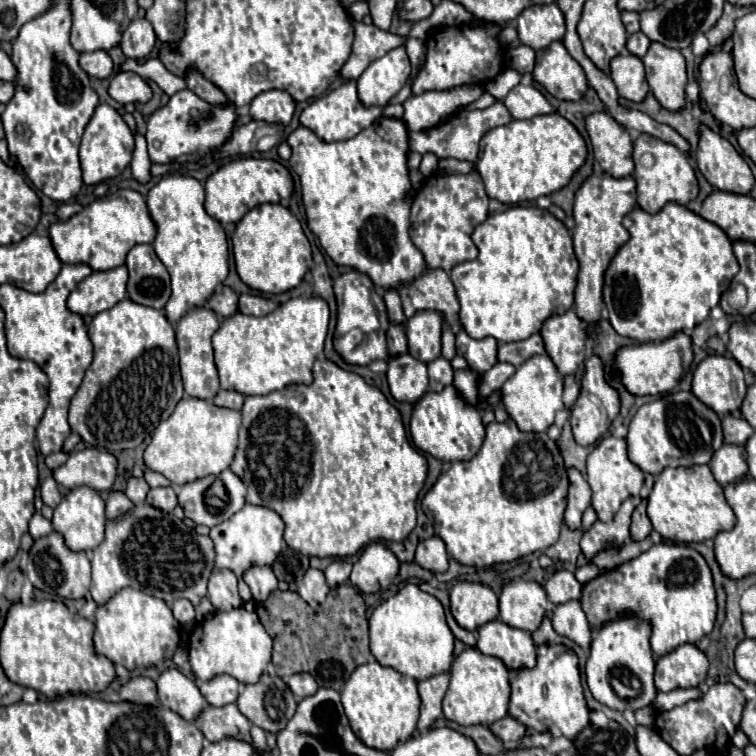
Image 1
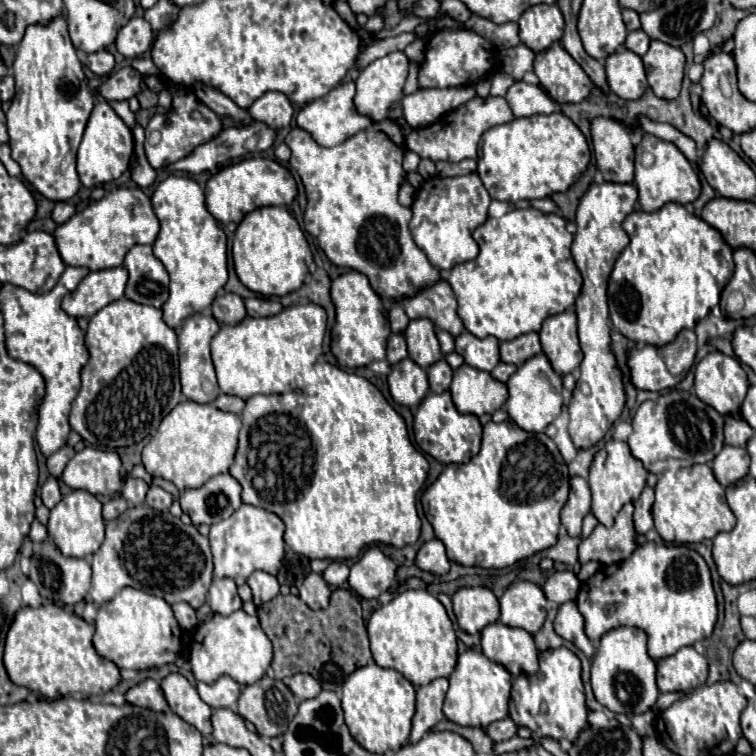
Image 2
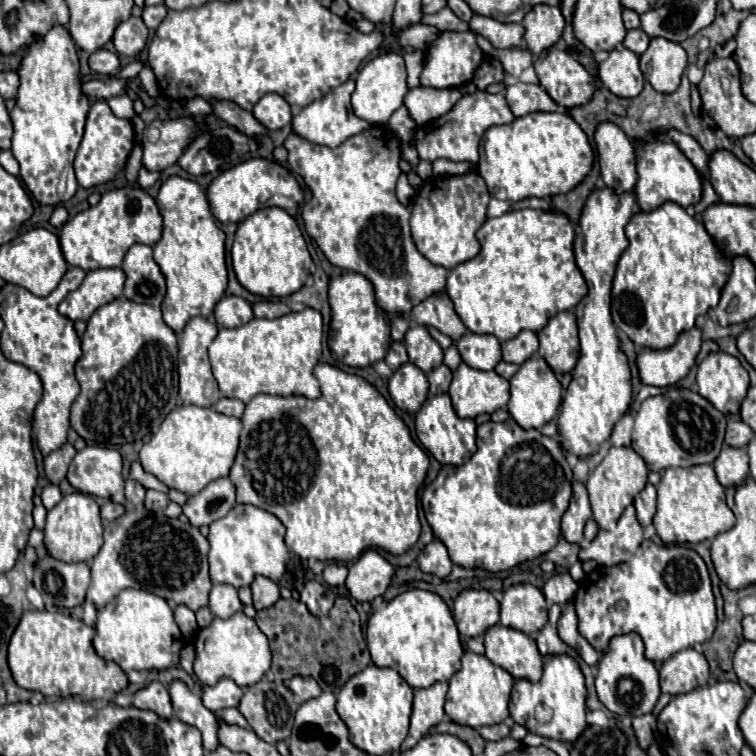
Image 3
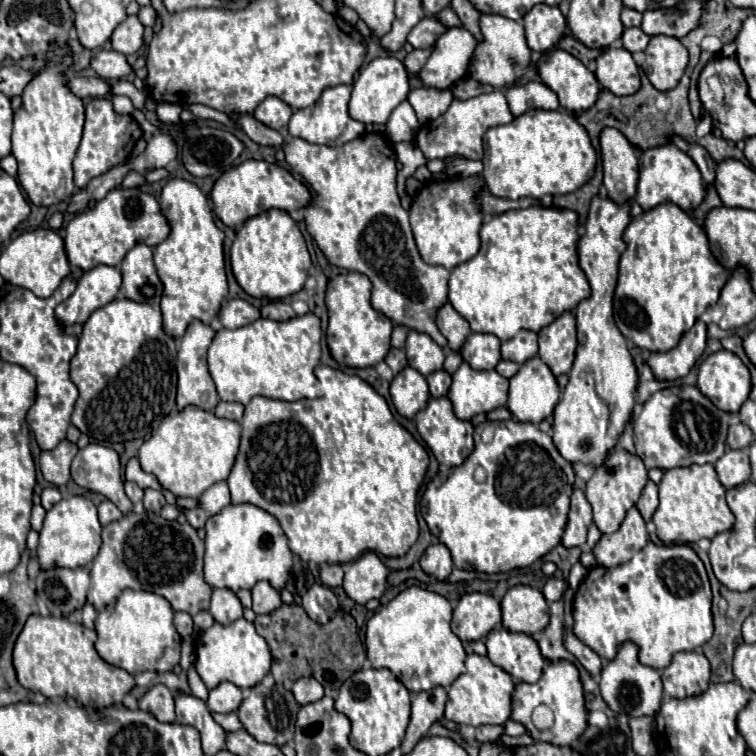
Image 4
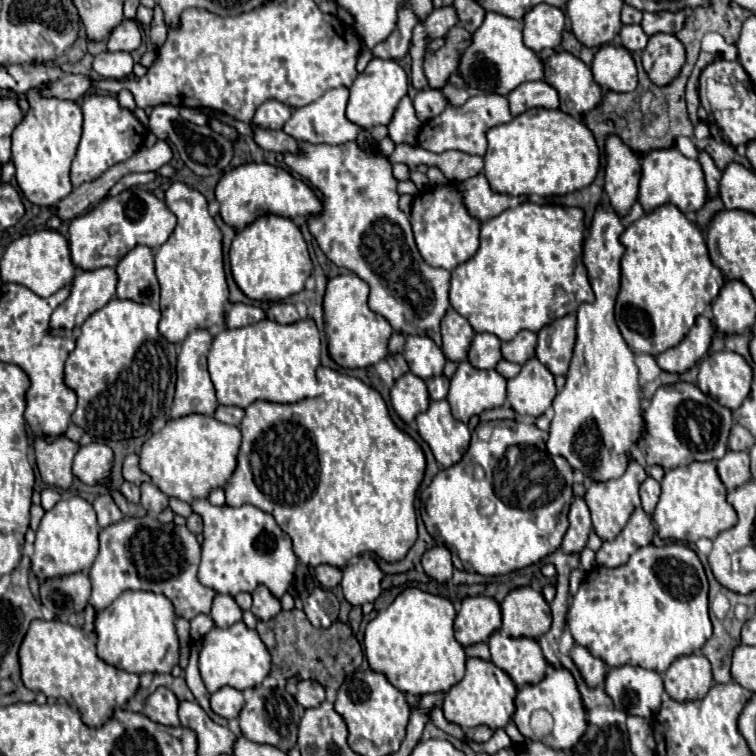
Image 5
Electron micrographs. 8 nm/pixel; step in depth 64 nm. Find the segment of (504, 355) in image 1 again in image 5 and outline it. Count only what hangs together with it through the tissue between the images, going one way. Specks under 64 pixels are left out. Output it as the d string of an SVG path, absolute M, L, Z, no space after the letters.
M530 330L518 332L516 338L510 342L502 342L504 360L516 362L516 364L524 364L534 356L534 352L536 352L536 334Z

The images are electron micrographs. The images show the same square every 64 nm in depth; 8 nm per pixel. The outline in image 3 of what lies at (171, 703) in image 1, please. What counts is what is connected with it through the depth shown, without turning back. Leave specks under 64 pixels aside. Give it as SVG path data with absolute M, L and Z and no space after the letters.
M172 680L168 684L168 692L170 692L170 700L172 700L172 708L174 708L174 716L180 718L182 722L196 726L202 732L202 742L204 742L204 750L212 750L218 744L218 736L216 736L216 716L212 710L208 710L200 696L190 690L182 680Z

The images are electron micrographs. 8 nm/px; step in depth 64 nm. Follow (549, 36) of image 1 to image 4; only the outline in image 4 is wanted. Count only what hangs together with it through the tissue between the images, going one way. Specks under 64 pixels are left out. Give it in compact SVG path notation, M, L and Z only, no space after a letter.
M536 4L522 22L526 28L528 48L534 52L554 48L566 30L566 20L560 8L548 4Z

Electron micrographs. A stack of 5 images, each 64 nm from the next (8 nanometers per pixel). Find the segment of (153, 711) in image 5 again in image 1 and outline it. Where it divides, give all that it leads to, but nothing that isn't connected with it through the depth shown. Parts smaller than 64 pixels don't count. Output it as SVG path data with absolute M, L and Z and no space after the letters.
M136 676L136 678L128 680L120 688L120 700L128 700L134 704L148 704L148 706L156 704L158 696L156 696L154 680L146 678L146 676Z

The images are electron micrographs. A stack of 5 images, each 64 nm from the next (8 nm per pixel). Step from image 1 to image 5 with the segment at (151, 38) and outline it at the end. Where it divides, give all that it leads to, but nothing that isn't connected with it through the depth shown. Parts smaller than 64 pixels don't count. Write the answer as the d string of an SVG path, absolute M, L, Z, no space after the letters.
M122 20L110 34L108 38L108 50L110 52L132 52L140 46L142 42L142 34L140 34L140 28L138 28L138 22L136 20Z

